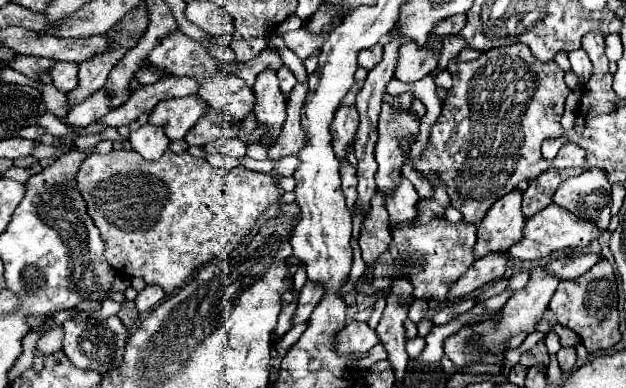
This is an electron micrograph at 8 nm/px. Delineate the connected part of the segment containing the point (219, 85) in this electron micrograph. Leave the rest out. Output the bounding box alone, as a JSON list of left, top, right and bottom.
[147,32,255,120]

